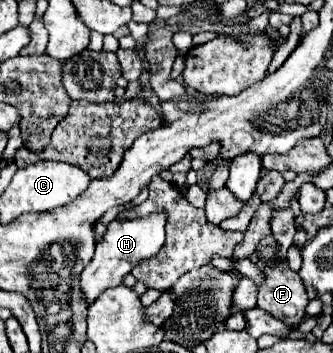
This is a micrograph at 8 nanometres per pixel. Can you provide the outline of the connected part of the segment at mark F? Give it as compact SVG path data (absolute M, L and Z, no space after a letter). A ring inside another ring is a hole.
M261 242L259 248L257 248L257 252L265 252L265 254L261 254L265 258L259 258L257 260L257 268L265 276L263 282L257 286L257 306L263 308L263 310L267 310L277 320L289 324L289 328L295 328L303 320L305 306L307 306L307 300L309 300L303 282L301 282L299 274L289 268L289 262L287 260L279 260L277 258L277 252L271 246L265 246Z

